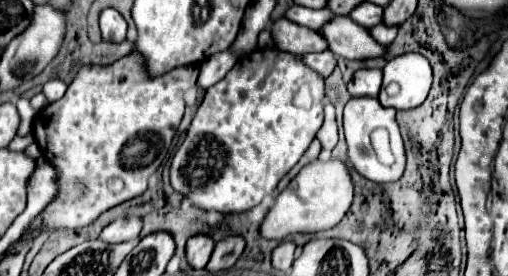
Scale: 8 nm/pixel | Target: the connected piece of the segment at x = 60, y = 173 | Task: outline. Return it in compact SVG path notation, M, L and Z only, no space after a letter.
M131 54L107 66L81 64L65 96L57 102L47 104L37 114L33 124L35 142L41 144L43 156L47 156L47 162L57 172L57 194L39 214L41 228L29 230L23 240L33 242L45 230L73 230L89 226L109 208L143 194L147 190L149 176L167 156L167 148L171 148L175 130L185 112L183 94L197 82L197 72L199 66L191 64L187 68L171 70L167 72L167 76L147 80L147 76L139 76L139 64L135 64L135 56Z

